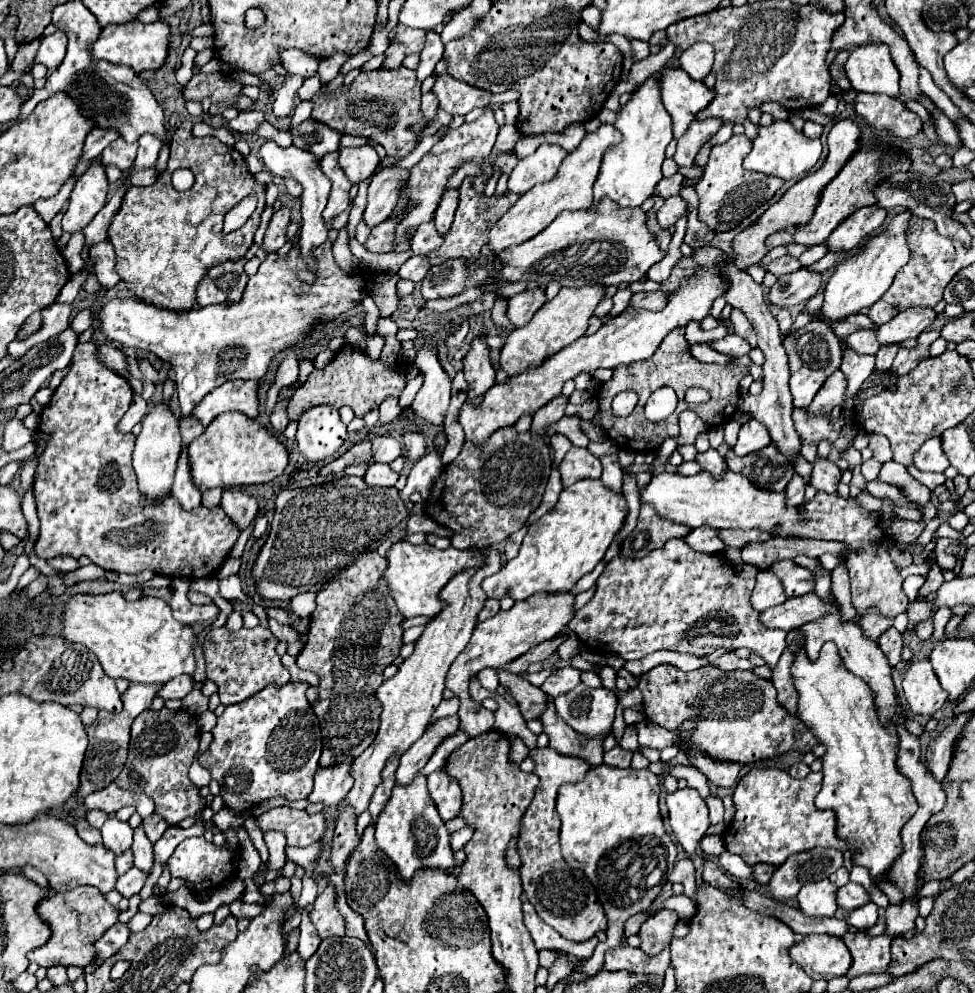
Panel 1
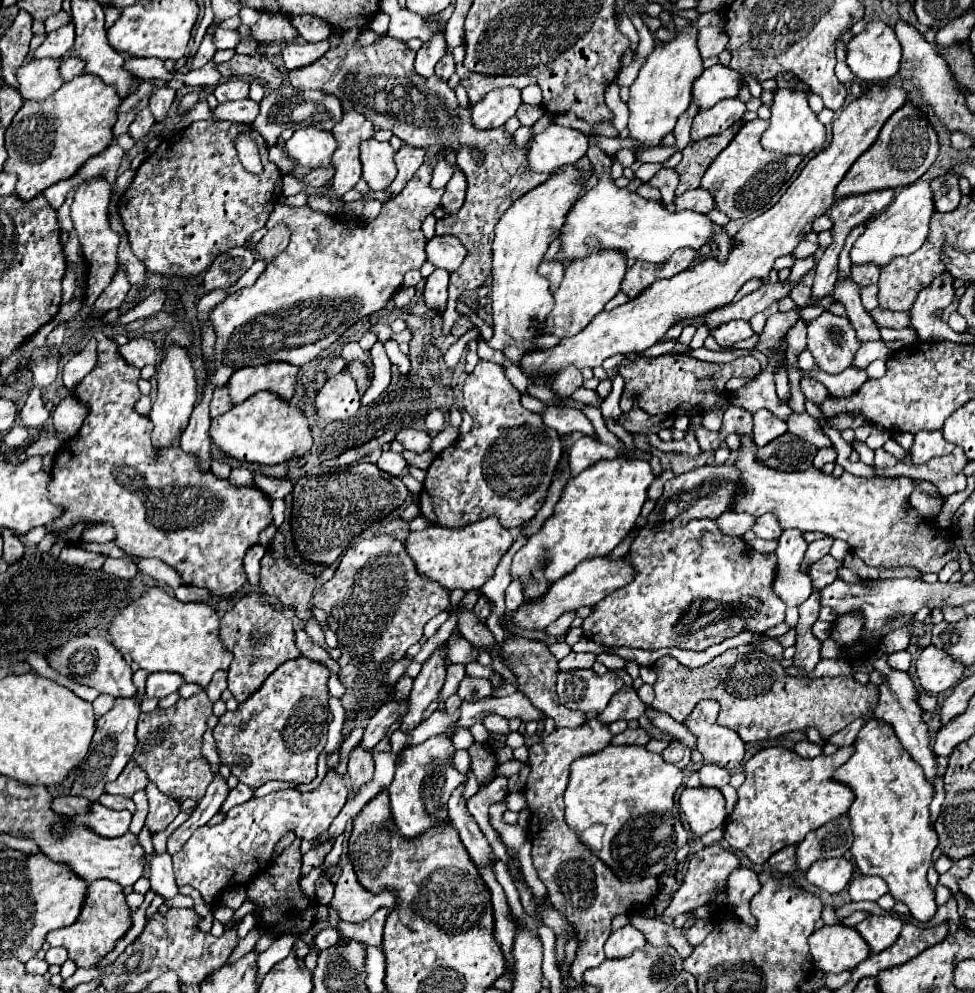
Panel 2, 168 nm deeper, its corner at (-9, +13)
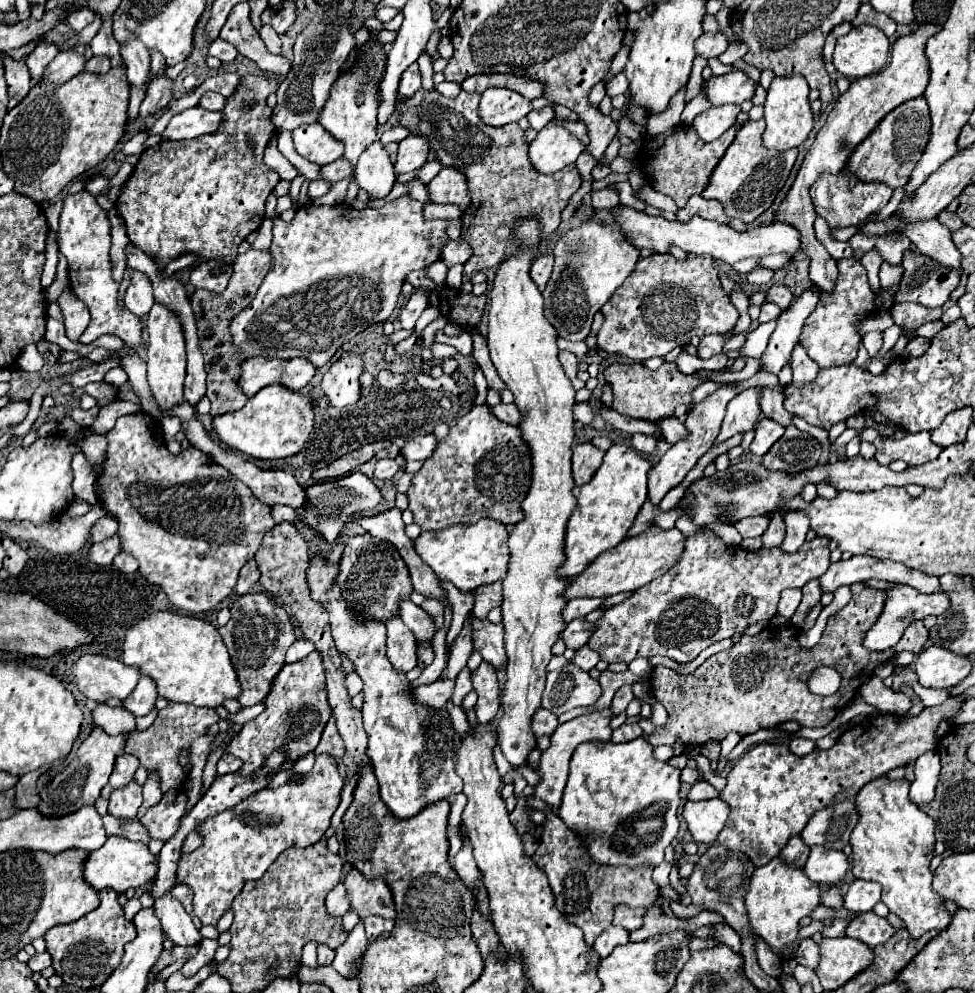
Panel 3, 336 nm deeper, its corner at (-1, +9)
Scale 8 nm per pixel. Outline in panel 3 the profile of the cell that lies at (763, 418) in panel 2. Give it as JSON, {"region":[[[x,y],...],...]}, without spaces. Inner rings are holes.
{"region":[[[767,417],[759,419],[759,423],[757,423],[757,427],[755,427],[755,439],[753,439],[753,443],[751,443],[751,453],[757,455],[757,457],[765,455],[765,453],[771,449],[771,445],[773,445],[783,433],[785,433],[785,427],[779,427],[779,423],[775,423],[775,421],[767,419]]]}

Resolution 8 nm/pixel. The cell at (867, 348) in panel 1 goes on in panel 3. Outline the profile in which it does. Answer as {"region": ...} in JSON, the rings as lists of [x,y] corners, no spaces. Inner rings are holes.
{"region":[[[895,303],[889,309],[889,315],[893,323],[901,327],[901,333],[911,341],[915,339],[915,329],[921,327],[923,323],[941,319],[941,311],[943,309],[927,309],[919,303]]]}

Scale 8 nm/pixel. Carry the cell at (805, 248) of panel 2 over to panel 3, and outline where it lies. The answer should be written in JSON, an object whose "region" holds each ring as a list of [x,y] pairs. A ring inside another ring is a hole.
{"region":[[[775,253],[775,255],[761,257],[761,265],[767,267],[767,269],[773,269],[773,271],[785,267],[789,261],[791,261],[791,255],[785,255],[785,253]]]}

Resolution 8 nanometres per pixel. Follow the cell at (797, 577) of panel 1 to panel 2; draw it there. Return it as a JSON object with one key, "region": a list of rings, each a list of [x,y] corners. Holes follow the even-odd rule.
{"region":[[[825,555],[819,563],[811,565],[809,569],[809,577],[813,581],[813,587],[817,589],[823,589],[827,585],[831,585],[837,577],[839,577],[839,567],[843,567],[843,561],[837,561],[833,559],[831,555]]]}

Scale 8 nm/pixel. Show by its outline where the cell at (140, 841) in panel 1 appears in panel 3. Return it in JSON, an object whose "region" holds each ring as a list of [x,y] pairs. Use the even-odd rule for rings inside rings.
{"region":[[[171,891],[155,899],[153,909],[163,925],[163,931],[175,945],[197,945],[201,941],[201,935],[193,925],[191,917],[183,909],[183,905],[171,895]]]}

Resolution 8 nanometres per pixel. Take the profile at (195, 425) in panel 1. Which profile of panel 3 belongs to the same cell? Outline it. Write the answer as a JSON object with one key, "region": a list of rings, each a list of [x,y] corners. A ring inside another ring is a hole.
{"region":[[[249,249],[245,255],[239,255],[235,259],[235,271],[231,275],[231,283],[223,293],[211,293],[211,291],[195,291],[191,295],[193,313],[197,319],[199,329],[199,347],[205,357],[205,369],[207,369],[207,397],[211,401],[211,415],[223,415],[229,411],[237,411],[247,403],[247,397],[237,387],[239,379],[239,363],[231,363],[231,339],[227,331],[227,323],[231,321],[231,315],[239,313],[255,295],[259,289],[263,277],[271,269],[271,253],[261,249]]]}

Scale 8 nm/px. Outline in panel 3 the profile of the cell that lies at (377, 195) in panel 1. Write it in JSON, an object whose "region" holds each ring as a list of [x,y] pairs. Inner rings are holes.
{"region":[[[409,135],[399,143],[399,153],[397,153],[397,161],[395,161],[395,175],[403,175],[403,173],[411,173],[419,167],[425,165],[427,161],[427,139],[419,137],[419,135]]]}

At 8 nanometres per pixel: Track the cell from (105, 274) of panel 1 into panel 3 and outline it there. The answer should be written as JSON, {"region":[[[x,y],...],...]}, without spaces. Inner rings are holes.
{"region":[[[129,269],[129,287],[125,295],[125,307],[137,315],[137,317],[147,317],[147,311],[153,307],[153,293],[151,293],[151,281],[147,275]]]}

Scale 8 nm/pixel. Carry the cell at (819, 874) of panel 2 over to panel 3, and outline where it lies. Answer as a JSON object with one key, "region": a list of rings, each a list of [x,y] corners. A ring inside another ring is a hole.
{"region":[[[813,847],[803,867],[805,875],[819,885],[835,885],[843,881],[847,869],[847,857],[841,851],[827,851],[825,847]]]}

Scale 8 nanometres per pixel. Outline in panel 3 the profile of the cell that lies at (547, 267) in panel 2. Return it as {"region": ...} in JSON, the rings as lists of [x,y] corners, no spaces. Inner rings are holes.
{"region":[[[545,253],[545,255],[539,255],[531,265],[531,279],[537,283],[539,291],[545,291],[545,285],[551,279],[553,261],[555,261],[555,257],[551,253]]]}

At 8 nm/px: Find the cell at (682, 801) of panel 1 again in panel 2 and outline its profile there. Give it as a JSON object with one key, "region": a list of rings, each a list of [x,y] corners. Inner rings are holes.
{"region":[[[701,787],[701,789],[685,789],[681,793],[681,811],[687,817],[687,823],[695,835],[705,835],[725,823],[725,797],[719,789]]]}

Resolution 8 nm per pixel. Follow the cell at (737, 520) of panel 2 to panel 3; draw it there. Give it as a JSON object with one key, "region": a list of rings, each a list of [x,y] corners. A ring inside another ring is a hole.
{"region":[[[747,517],[747,519],[741,519],[739,523],[735,523],[735,529],[741,533],[743,539],[749,539],[749,537],[759,537],[763,535],[763,531],[767,529],[767,523],[769,523],[769,517]]]}

